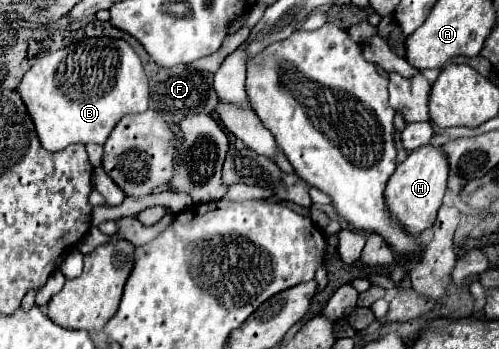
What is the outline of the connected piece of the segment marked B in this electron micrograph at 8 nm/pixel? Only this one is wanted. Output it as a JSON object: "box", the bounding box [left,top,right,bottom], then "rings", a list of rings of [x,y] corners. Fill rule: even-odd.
{"box":[17,37,149,151],"rings":[[[91,37],[37,59],[17,93],[29,109],[43,149],[61,151],[73,143],[103,145],[123,115],[147,109],[149,81],[139,55],[127,41]]]}

